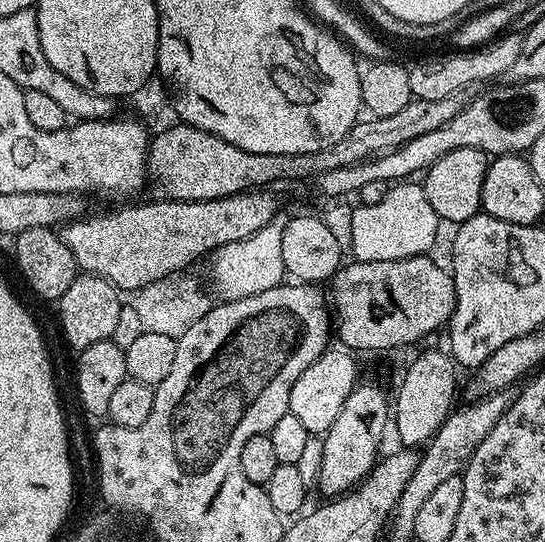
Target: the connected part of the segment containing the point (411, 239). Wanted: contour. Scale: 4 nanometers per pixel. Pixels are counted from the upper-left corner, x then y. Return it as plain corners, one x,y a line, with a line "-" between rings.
401,181
390,186
387,197
376,205
357,205
353,207
351,217
351,245
348,250
358,263
367,261
399,261
407,257
415,257
432,252
433,242
437,239
439,220
435,209
431,209
431,201
427,201
424,186
417,181

